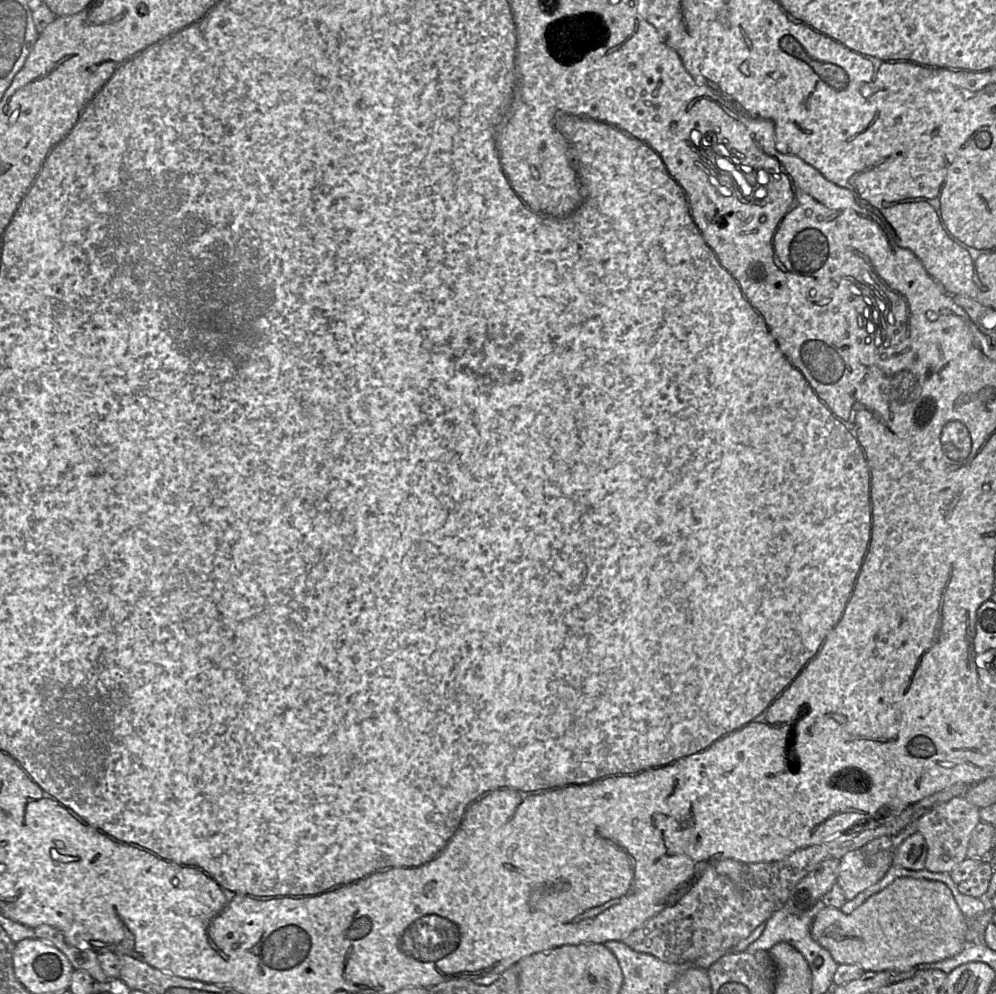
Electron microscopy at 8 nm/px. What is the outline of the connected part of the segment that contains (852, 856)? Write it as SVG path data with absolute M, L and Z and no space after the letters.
M861 849L846 853L840 860L837 884L846 901L877 883L893 863L893 850L880 851L867 858Z

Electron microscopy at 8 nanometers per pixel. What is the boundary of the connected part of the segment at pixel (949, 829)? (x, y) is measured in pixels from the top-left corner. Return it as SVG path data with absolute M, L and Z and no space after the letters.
M956 796L936 805L916 821L917 832L927 843L927 856L924 869L930 872L950 873L967 856L972 832L980 822L979 809L964 796Z

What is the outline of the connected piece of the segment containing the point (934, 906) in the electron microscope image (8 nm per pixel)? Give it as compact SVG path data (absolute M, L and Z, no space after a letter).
M902 877L895 879L891 884L880 892L870 896L858 908L850 914L844 914L840 909L833 907L823 907L815 916L811 925L811 937L824 949L826 949L837 964L855 964L860 966L865 972L874 971L892 971L905 972L917 967L920 964L940 962L959 954L967 945L968 920L961 913L957 903L955 902L950 889L939 881L931 881L927 879L914 879L910 877Z

